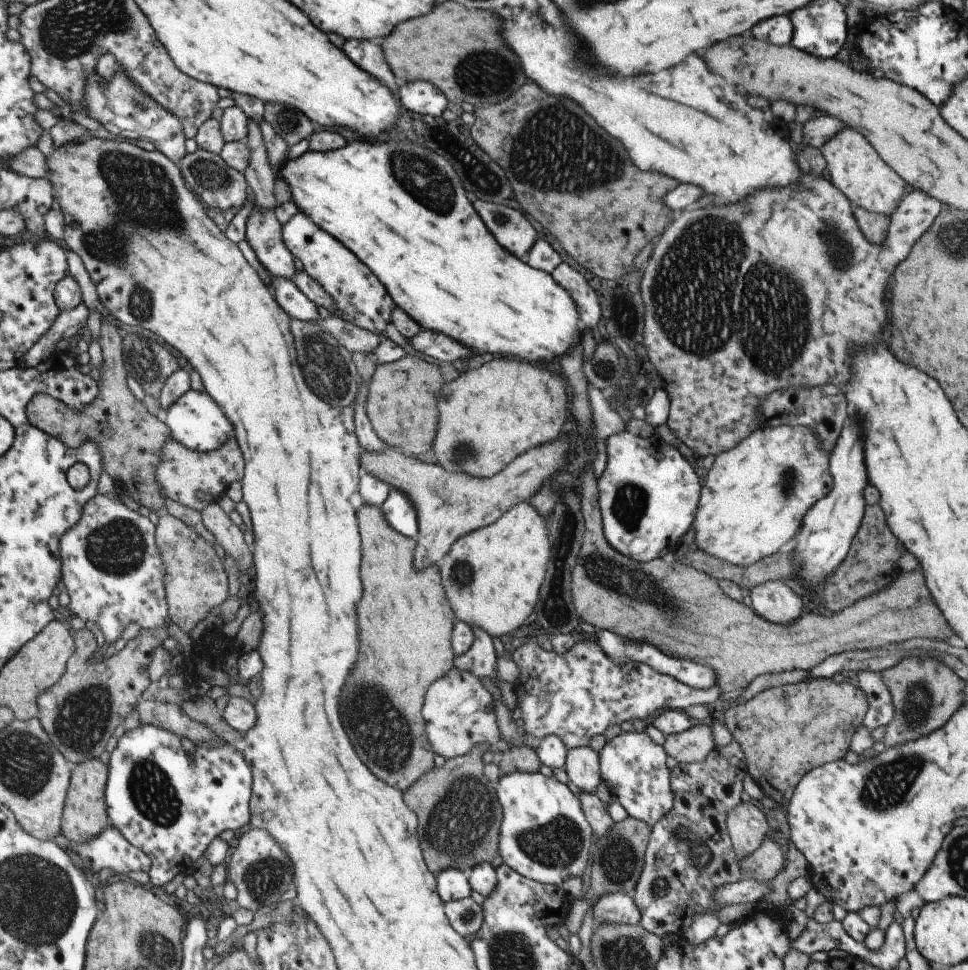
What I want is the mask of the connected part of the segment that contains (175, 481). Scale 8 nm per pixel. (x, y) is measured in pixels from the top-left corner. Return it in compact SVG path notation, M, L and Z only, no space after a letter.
M234 437L215 451L207 453L192 452L171 438L163 446L161 459L156 469L157 481L161 484L168 499L200 512L212 503L212 500L222 497L229 483L240 482L242 474L244 474L244 458Z

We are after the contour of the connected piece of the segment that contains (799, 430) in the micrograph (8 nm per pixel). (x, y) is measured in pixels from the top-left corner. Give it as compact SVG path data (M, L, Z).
M802 425L762 426L734 445L734 448L721 452L701 486L692 526L696 530L699 548L730 564L742 566L786 549L799 533L806 513L831 491L831 452L823 449L821 440L811 428Z

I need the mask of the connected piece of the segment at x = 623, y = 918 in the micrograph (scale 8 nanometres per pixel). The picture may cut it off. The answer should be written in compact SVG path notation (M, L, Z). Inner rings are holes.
M616 891L607 893L593 906L593 916L597 927L604 923L638 925L641 914L631 894Z

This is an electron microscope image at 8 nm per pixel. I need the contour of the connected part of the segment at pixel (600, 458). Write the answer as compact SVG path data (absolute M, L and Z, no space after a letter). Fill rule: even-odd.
M592 384L588 385L588 401L590 403L590 407L592 409L592 417L593 424L596 426L595 429L595 440L596 440L596 458L593 462L593 474L596 479L599 481L603 471L605 470L606 462L607 462L607 454L605 451L605 442L607 438L615 433L620 433L626 430L626 422L622 420L619 414L612 410L612 406L608 401L607 396L596 386L592 386Z

